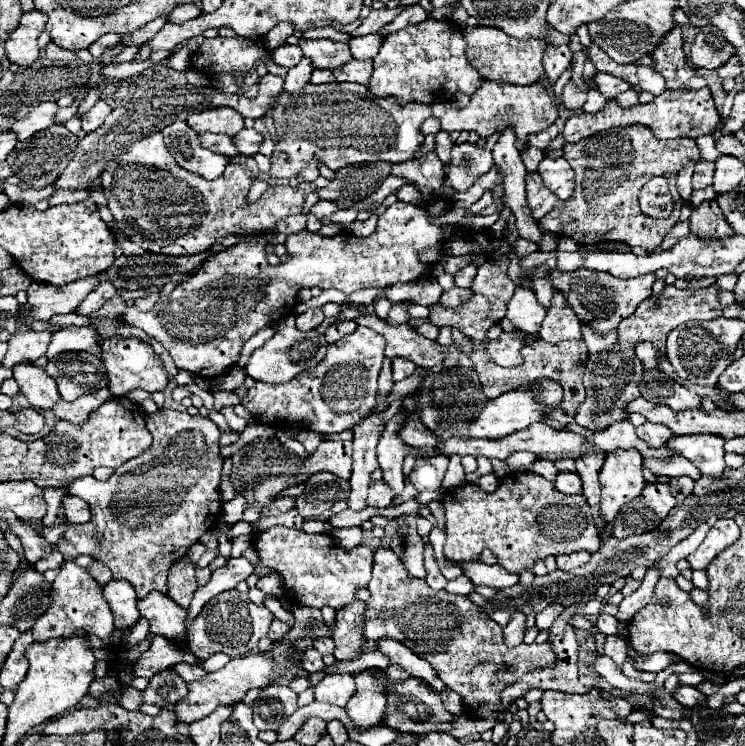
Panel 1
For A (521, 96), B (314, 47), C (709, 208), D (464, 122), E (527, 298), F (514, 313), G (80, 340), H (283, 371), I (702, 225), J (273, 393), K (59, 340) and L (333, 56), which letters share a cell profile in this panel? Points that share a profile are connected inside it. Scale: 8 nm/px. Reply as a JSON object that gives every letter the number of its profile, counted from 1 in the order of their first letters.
{"A":1,"B":2,"C":3,"D":1,"E":4,"F":4,"G":5,"H":6,"I":3,"J":7,"K":5,"L":2}

